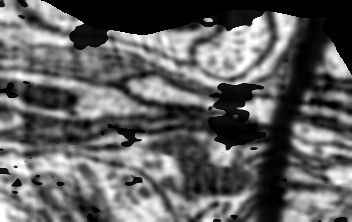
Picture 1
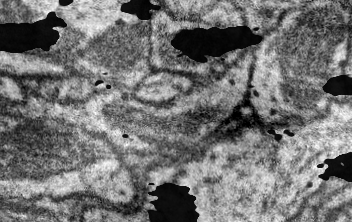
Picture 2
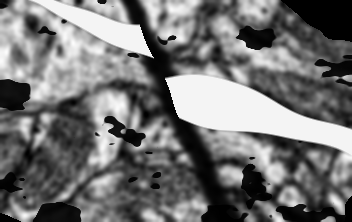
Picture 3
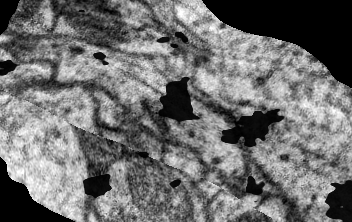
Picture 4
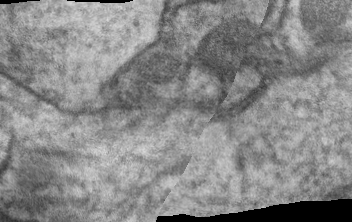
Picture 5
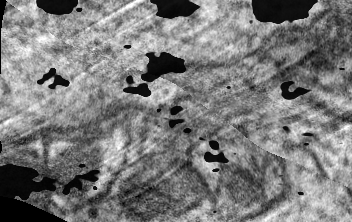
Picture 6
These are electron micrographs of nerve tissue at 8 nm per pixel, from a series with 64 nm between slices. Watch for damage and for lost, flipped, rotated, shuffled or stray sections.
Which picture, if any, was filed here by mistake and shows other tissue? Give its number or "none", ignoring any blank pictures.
1

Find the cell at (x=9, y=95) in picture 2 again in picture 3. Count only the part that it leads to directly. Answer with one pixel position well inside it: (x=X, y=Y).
(x=293, y=200)

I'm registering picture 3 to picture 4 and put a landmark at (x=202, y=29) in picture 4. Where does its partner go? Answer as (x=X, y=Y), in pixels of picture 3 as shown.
(x=237, y=6)

